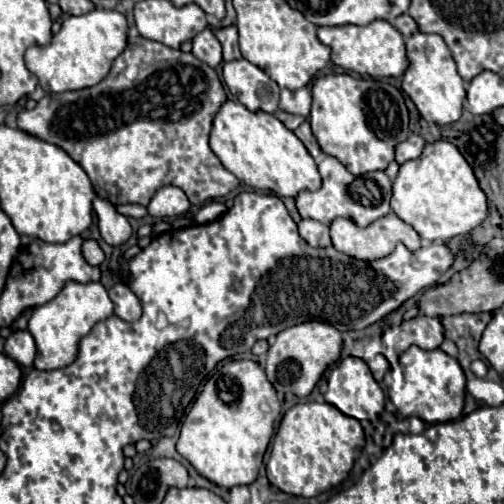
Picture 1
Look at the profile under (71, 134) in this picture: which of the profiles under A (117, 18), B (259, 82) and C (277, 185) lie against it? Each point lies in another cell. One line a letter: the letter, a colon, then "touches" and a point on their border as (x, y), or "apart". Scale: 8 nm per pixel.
A: touches (99, 81)
B: touches (226, 90)
C: touches (215, 153)

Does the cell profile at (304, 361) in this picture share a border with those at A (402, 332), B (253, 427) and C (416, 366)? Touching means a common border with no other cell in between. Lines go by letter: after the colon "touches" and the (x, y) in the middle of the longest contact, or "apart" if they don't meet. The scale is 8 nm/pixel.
A: apart
B: touches (269, 381)
C: apart

